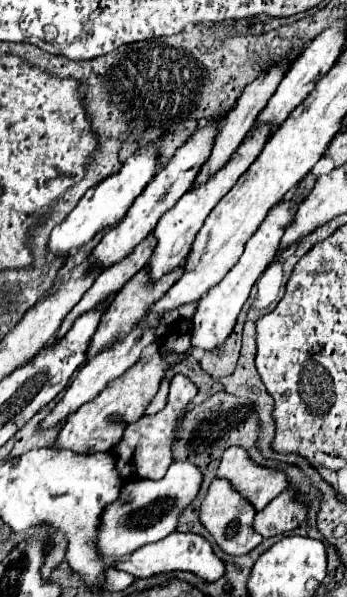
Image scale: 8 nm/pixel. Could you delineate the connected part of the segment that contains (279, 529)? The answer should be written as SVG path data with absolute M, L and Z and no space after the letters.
M285 490L279 494L279 498L271 500L261 512L255 514L253 530L263 538L271 538L297 528L305 516L307 508L295 500L293 490Z

